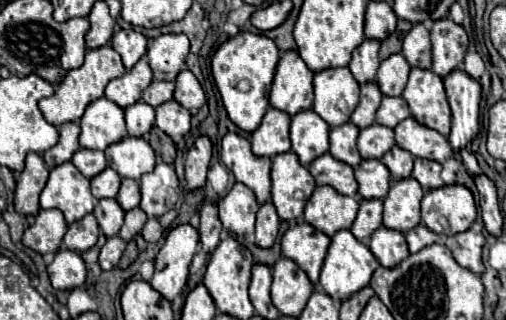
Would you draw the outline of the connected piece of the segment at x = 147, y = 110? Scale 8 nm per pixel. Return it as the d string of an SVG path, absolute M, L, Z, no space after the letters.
M134 103L124 109L126 113L126 123L128 123L128 133L132 137L146 137L150 129L154 127L154 109L148 103Z

